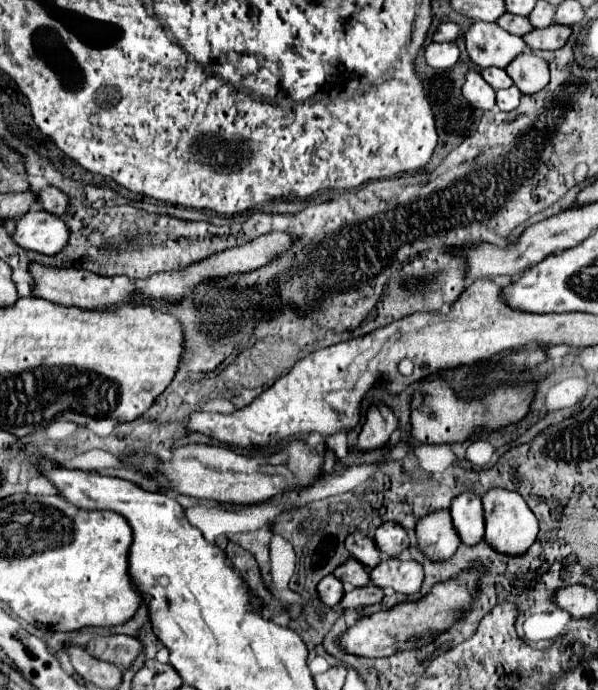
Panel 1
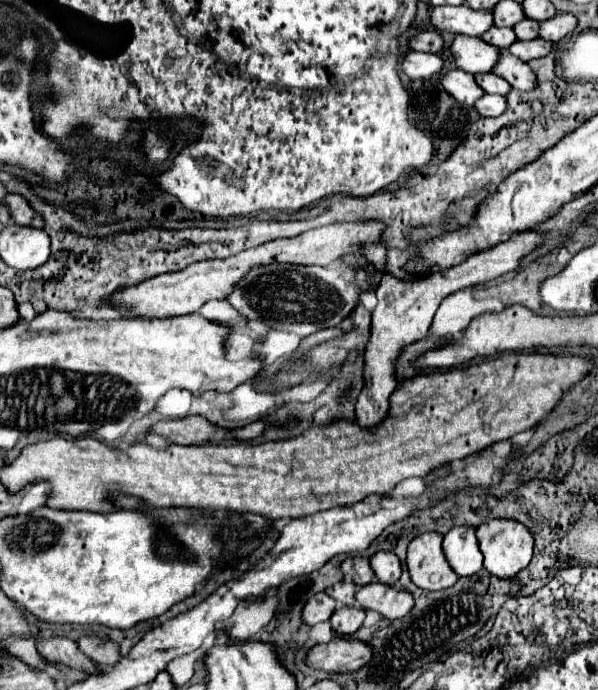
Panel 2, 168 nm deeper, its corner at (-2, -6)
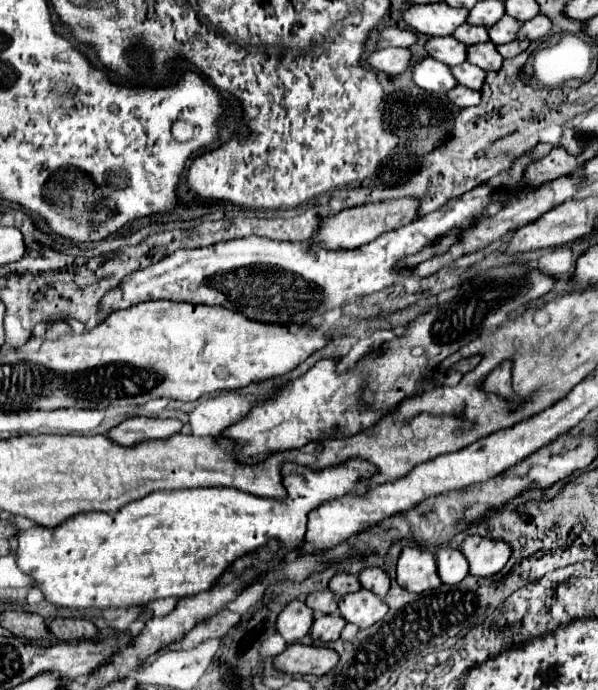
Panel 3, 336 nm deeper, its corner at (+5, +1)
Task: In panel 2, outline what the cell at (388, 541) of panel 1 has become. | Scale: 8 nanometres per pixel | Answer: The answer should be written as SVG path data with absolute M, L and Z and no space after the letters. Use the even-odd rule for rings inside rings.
M379 551L371 557L371 569L375 573L375 579L383 585L395 585L401 577L401 563L395 557L395 553Z

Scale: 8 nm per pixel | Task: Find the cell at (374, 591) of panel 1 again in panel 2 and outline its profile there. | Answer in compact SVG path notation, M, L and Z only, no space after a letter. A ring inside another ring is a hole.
M339 605L333 611L333 615L331 615L329 621L331 621L331 627L333 627L333 631L337 635L353 635L361 627L363 619L365 619L363 609L359 609L359 607L347 607L347 609L343 609Z

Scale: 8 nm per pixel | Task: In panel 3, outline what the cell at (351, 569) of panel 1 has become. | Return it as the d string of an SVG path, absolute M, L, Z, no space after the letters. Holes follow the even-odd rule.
M320 590L320 592L312 592L306 598L306 604L322 614L338 614L338 602L336 596L332 594L332 590Z

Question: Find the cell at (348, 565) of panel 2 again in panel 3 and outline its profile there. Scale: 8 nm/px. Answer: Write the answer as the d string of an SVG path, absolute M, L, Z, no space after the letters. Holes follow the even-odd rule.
M336 572L330 580L330 590L336 594L336 596L344 596L344 594L350 594L350 592L358 592L362 586L360 586L360 580L358 576L350 574L350 572Z

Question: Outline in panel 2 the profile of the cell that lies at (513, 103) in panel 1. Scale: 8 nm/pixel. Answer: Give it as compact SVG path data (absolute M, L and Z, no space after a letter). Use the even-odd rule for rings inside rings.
M483 95L475 101L475 109L479 111L481 117L497 117L499 113L505 111L505 97L501 95Z

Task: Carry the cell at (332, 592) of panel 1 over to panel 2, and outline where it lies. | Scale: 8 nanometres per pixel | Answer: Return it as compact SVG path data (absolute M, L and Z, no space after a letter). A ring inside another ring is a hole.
M319 593L315 597L311 597L305 607L303 607L303 613L301 613L301 619L305 625L313 627L321 621L327 621L331 617L335 609L335 601L331 601L331 597L327 597L325 593Z

